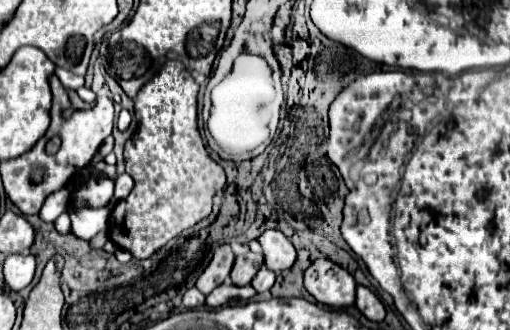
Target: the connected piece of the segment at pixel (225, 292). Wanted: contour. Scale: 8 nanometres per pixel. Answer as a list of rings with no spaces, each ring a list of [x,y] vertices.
[[[223,282],[221,286],[217,286],[209,296],[207,296],[207,306],[209,308],[219,308],[225,306],[233,300],[249,300],[253,298],[257,292],[253,290],[253,286],[233,286],[231,282]]]

